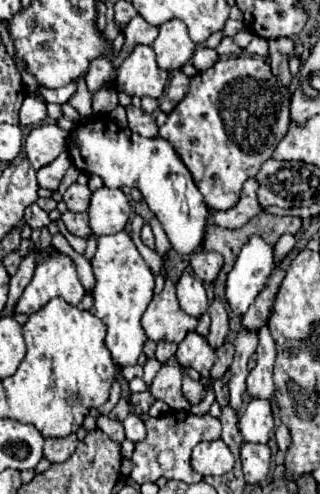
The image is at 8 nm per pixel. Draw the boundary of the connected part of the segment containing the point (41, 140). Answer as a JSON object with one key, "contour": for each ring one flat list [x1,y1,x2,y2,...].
{"contour":[[38,124,28,134,24,148,30,164,38,170,54,162,68,148,68,134,56,124]]}

